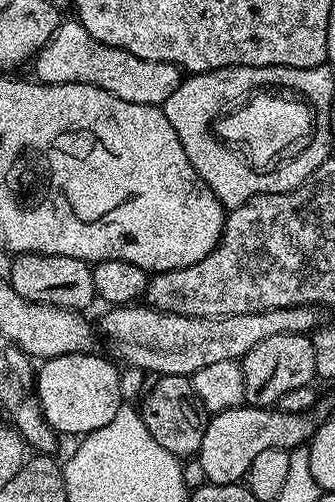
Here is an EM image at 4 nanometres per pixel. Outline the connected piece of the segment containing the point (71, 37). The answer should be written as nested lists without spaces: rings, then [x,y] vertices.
[[[76,19],[62,20],[61,26],[51,35],[47,44],[37,52],[37,56],[31,62],[32,76],[42,85],[62,85],[63,83],[83,83],[94,85],[103,91],[111,91],[119,99],[127,99],[127,103],[139,103],[140,105],[164,106],[167,99],[171,99],[175,87],[179,87],[183,80],[180,68],[166,61],[152,61],[151,59],[139,59],[139,55],[131,55],[119,47],[111,47],[99,43],[99,39],[91,39],[87,31]]]

